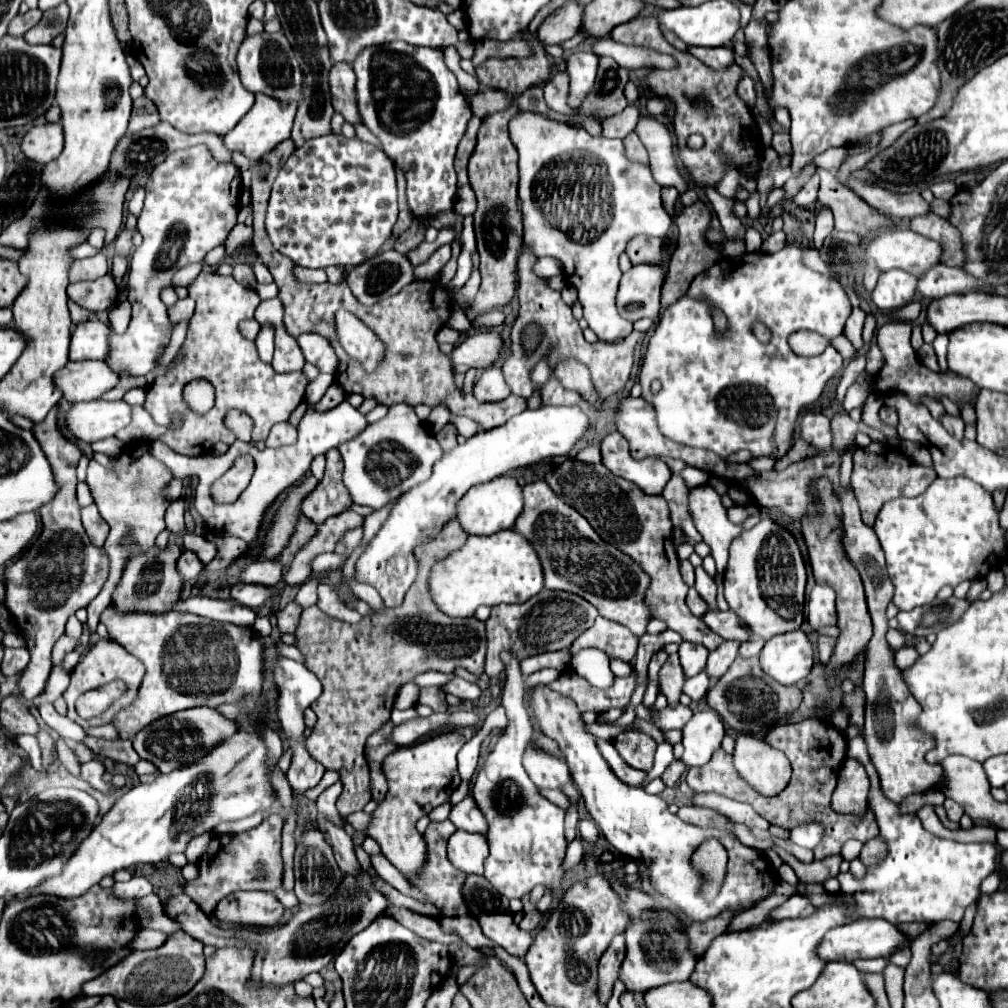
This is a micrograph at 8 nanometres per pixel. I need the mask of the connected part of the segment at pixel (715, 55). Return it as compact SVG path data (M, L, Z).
M692 46L688 50L692 56L696 56L698 60L702 60L706 66L714 70L726 70L736 64L732 48L726 48L726 46L720 46L720 48L694 48Z

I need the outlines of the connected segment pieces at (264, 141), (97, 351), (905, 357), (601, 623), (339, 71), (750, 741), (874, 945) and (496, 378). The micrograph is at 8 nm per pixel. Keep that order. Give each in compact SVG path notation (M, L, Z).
M258 94L256 104L250 108L250 114L246 114L246 118L242 118L242 122L238 122L238 126L234 130L230 130L230 134L224 136L224 146L232 154L238 152L238 154L244 154L250 162L258 162L258 158L266 156L270 150L274 150L274 146L278 146L280 142L290 138L294 114L296 114L294 104L286 106L282 110L282 104L278 100Z
M100 320L78 324L72 332L70 360L106 360L110 352L110 326Z
M888 320L878 328L878 346L880 346L882 354L884 354L886 364L878 374L878 378L873 378L872 388L876 392L882 392L882 394L886 394L890 390L904 392L912 402L918 402L918 398L924 396L924 394L932 396L932 398L944 394L954 402L958 402L958 400L974 402L976 394L978 394L978 388L968 378L962 378L962 376L958 376L954 372L944 372L944 374L930 372L926 366L922 366L916 360L916 352L910 346L910 334L912 334L912 324L902 322L902 320Z
M598 616L596 624L570 644L570 656L576 656L584 648L598 648L606 652L610 660L618 658L630 664L634 660L636 646L638 646L638 638L632 636L628 628Z
M346 62L334 64L328 74L328 84L330 84L334 110L340 112L344 116L344 120L350 124L360 122L360 116L356 110L356 96L354 96L356 76L354 76L352 66Z
M738 734L734 746L734 768L762 796L776 796L790 780L788 758L752 734Z
M856 920L842 928L830 930L822 946L818 948L818 954L824 960L838 960L838 962L852 962L858 958L890 958L894 952L902 948L910 948L914 938L906 932L902 932L898 926L886 922L886 920Z
M500 366L486 368L474 384L474 396L480 402L498 402L510 396L510 388L502 376Z

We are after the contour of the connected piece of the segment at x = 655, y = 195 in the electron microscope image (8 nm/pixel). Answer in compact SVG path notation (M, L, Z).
M520 112L510 122L510 138L520 152L520 186L518 196L522 202L524 216L524 244L532 250L534 256L552 256L562 262L564 276L568 282L574 276L580 278L580 304L584 308L584 320L598 340L622 340L632 332L632 324L620 318L614 298L620 282L618 258L626 250L626 242L638 234L666 238L672 216L666 214L660 198L660 184L652 178L652 172L644 164L630 162L624 156L622 140L594 138L584 130L570 128L562 122L548 120L542 114Z

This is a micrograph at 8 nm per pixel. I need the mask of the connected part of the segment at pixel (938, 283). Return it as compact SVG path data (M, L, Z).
M934 264L930 266L920 278L918 278L918 286L916 290L930 300L938 300L942 296L948 294L956 294L956 292L972 292L976 288L980 288L982 282L970 278L962 268L952 268L946 264Z

